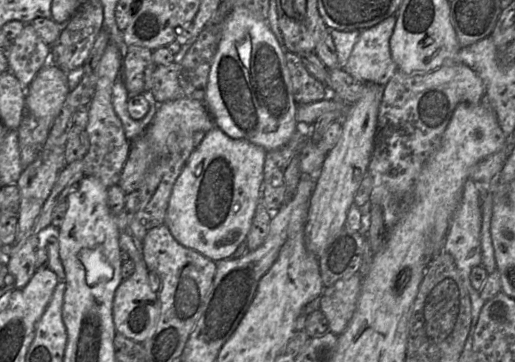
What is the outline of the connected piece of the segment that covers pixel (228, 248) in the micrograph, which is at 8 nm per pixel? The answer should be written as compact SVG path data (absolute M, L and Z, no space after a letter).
M215 126L196 147L177 178L165 225L183 246L215 261L228 259L246 240L263 183L267 151L244 139L233 139Z

